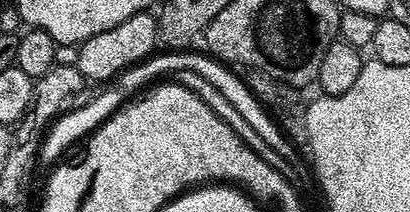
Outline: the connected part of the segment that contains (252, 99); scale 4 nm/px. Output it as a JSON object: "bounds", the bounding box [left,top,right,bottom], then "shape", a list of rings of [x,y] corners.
{"bounds":[133,50,303,172],"shape":[[[169,50],[166,52],[159,52],[146,60],[136,64],[136,68],[147,72],[145,78],[133,78],[133,91],[138,93],[141,89],[144,89],[147,85],[154,83],[156,80],[162,79],[165,74],[178,74],[181,72],[193,72],[201,75],[210,85],[217,87],[221,94],[224,95],[230,103],[232,103],[233,108],[241,114],[241,118],[245,119],[245,122],[252,126],[253,130],[257,131],[262,139],[269,146],[273,147],[273,150],[277,154],[281,155],[281,158],[285,159],[285,162],[289,162],[291,171],[298,172],[302,168],[303,164],[301,158],[298,154],[300,152],[298,147],[292,143],[290,139],[280,130],[278,124],[270,116],[270,112],[260,103],[255,95],[249,90],[248,86],[242,80],[242,77],[228,65],[224,64],[222,61],[215,59],[215,57],[209,55],[208,53],[202,52],[191,52],[195,50]]]}

